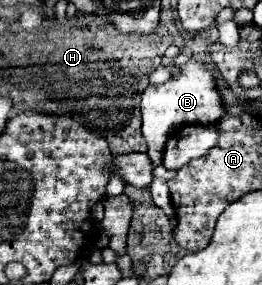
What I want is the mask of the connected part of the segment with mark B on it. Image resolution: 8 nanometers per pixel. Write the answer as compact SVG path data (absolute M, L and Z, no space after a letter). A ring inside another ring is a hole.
M188 60L184 68L180 68L178 78L170 78L162 86L148 86L142 92L142 134L148 142L148 156L152 158L152 167L162 162L162 152L168 136L174 134L174 128L182 128L186 124L212 124L222 118L222 100L218 96L218 88L214 76L202 62Z

